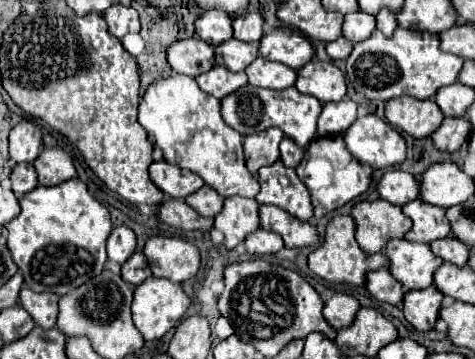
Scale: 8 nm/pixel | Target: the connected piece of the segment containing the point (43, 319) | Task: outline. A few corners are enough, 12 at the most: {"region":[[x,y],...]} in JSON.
{"region":[[19,292],[21,306],[45,330],[57,322],[57,300],[51,292]]}

